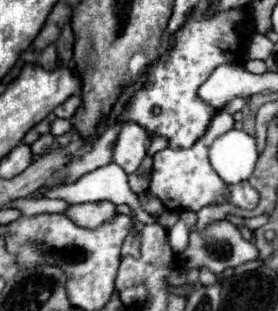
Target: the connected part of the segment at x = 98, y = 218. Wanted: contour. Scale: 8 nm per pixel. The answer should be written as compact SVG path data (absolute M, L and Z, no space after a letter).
M88 202L88 204L78 204L72 206L66 212L68 218L72 218L72 222L76 222L78 226L84 228L96 228L102 226L104 222L110 222L112 218L118 216L116 206L112 202Z

